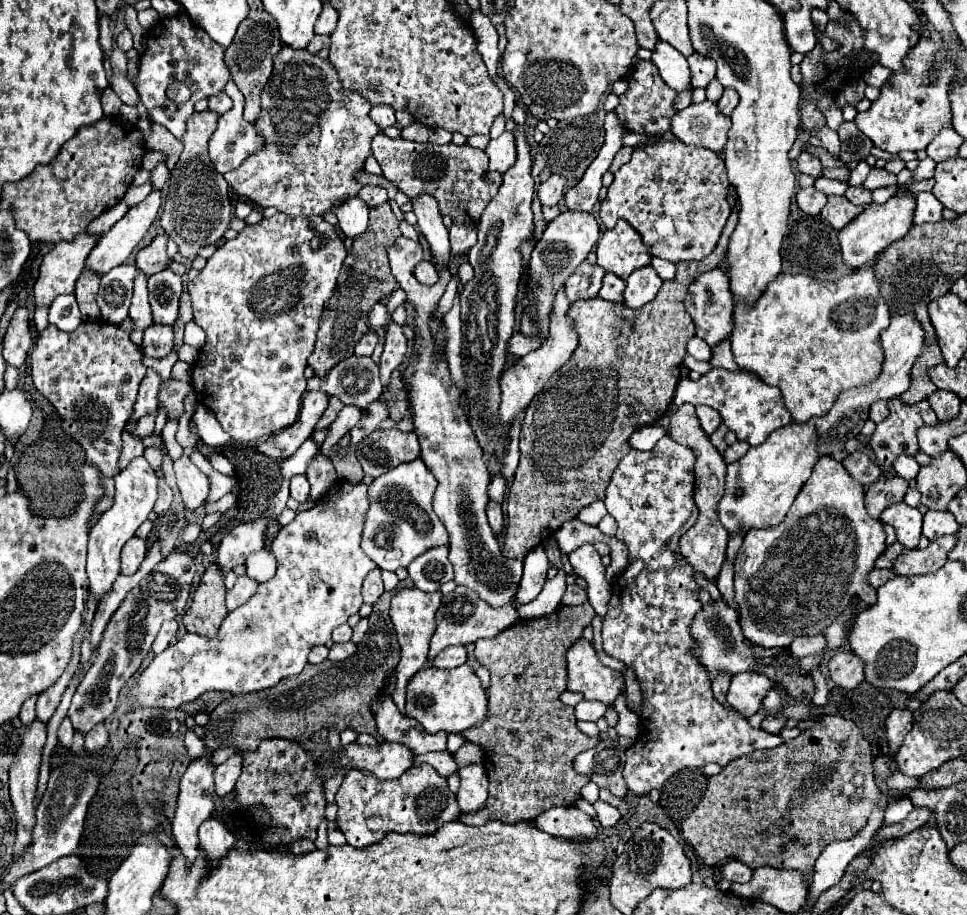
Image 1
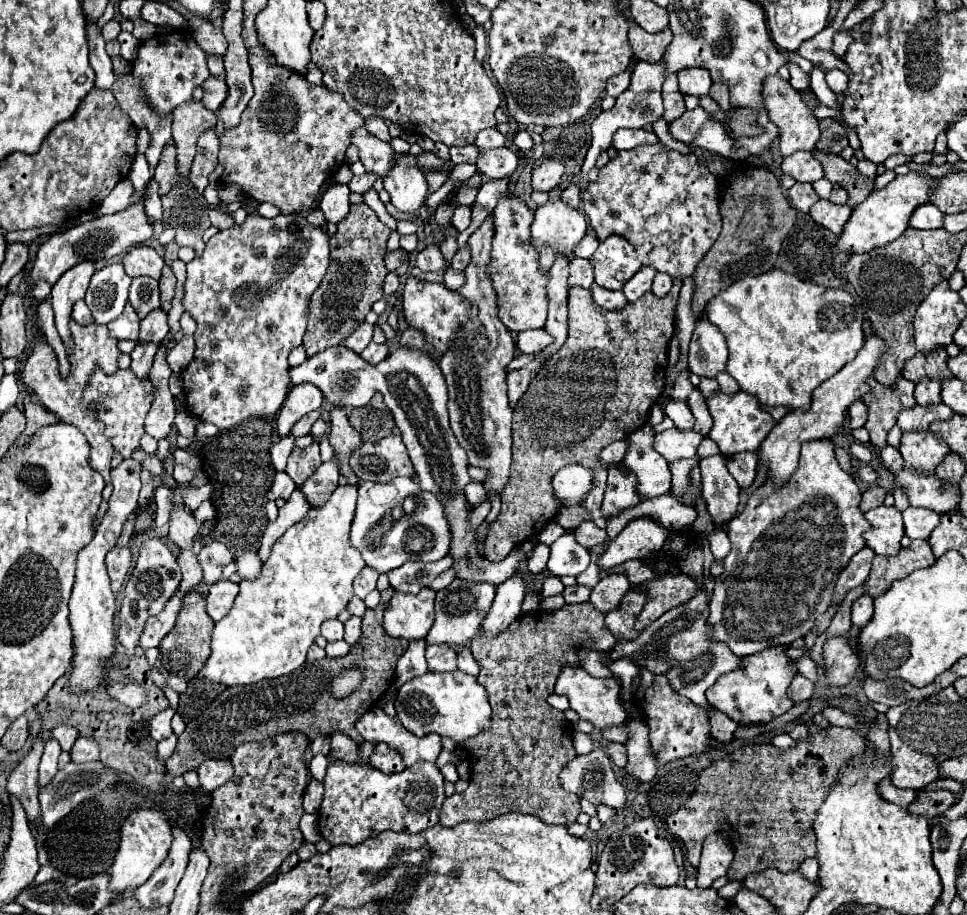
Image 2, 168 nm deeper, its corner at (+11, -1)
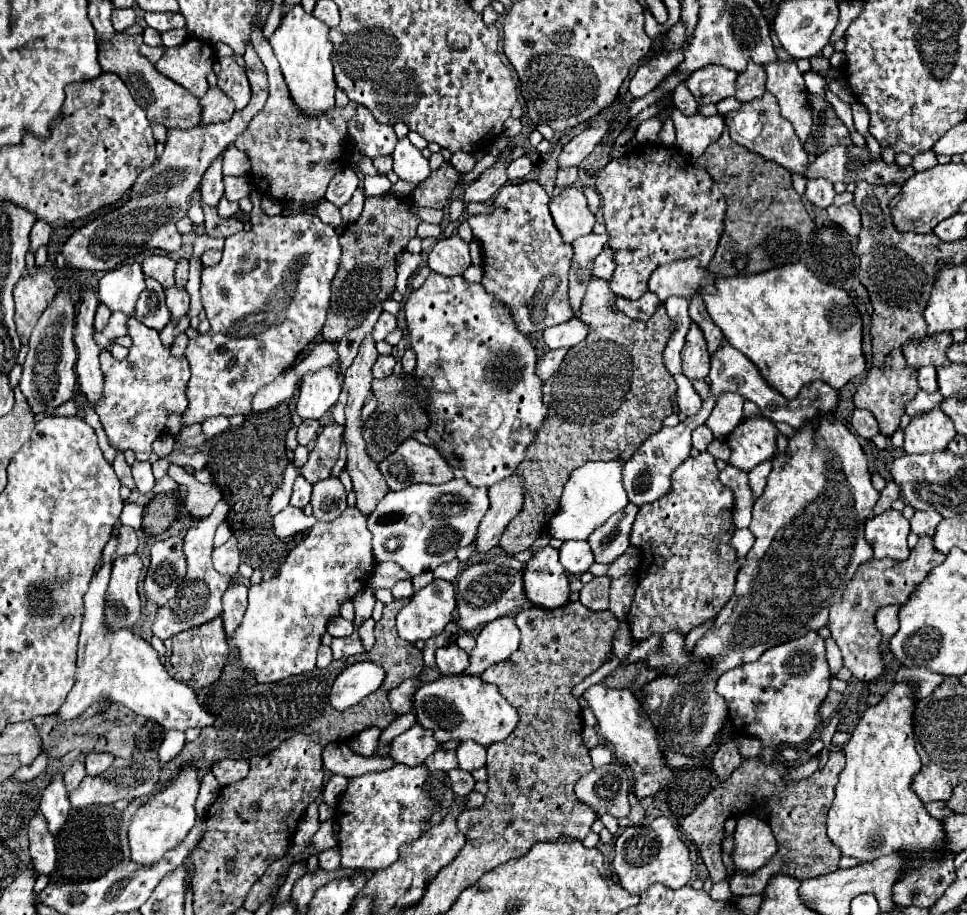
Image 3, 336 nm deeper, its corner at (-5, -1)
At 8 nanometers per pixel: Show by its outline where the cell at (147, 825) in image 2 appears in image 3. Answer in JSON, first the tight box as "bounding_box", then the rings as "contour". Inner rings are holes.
{"bounding_box":[130,770,198,866],"contour":[[[184,770],[184,774],[176,776],[174,782],[164,788],[162,792],[158,792],[156,796],[152,796],[132,818],[130,824],[130,854],[132,860],[140,866],[154,866],[156,862],[160,862],[160,858],[164,858],[164,854],[168,850],[174,850],[174,846],[178,846],[190,832],[190,828],[194,826],[196,820],[196,812],[194,812],[194,802],[198,796],[198,774],[196,770]]]}

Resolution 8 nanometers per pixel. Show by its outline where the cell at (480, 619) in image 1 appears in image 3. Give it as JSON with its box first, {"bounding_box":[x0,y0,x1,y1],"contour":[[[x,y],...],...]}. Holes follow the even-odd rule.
{"bounding_box":[456,564,526,632],"contour":[[[472,564],[460,576],[456,584],[456,624],[464,632],[474,632],[494,618],[508,616],[516,612],[526,602],[522,572],[510,566],[492,566],[492,564]]]}

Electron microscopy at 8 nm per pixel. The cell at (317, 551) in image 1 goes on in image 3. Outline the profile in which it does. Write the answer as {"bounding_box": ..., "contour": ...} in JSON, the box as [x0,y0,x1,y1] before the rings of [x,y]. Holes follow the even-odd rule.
{"bounding_box":[228,506,376,682],"contour":[[[348,506],[334,522],[316,522],[288,552],[284,564],[272,580],[250,586],[244,620],[234,636],[228,638],[228,646],[238,652],[242,668],[248,668],[256,682],[278,682],[282,678],[314,670],[316,648],[322,644],[320,640],[326,634],[328,620],[340,616],[340,606],[352,600],[366,586],[374,564],[376,560],[372,554],[372,534],[366,528],[366,516],[360,514],[358,506]]]}

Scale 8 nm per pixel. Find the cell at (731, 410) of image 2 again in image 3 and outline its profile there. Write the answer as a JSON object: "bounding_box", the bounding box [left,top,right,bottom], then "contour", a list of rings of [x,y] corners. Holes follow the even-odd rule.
{"bounding_box":[726,416,778,470],"contour":[[[750,416],[742,420],[726,438],[730,448],[730,462],[740,470],[752,470],[756,464],[770,460],[776,450],[778,428],[764,416]]]}

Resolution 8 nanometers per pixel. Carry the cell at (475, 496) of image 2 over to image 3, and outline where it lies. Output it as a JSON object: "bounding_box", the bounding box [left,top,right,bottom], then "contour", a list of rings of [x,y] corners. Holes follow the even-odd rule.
{"bounding_box":[406,272,548,488],"contour":[[[430,272],[426,282],[406,300],[406,322],[410,332],[410,346],[416,350],[418,358],[414,370],[416,378],[422,378],[422,384],[432,390],[428,408],[430,418],[444,422],[444,438],[456,446],[454,452],[462,460],[460,474],[472,486],[486,488],[514,474],[526,456],[528,444],[534,440],[536,430],[546,418],[548,408],[542,404],[542,380],[534,374],[536,350],[528,338],[516,330],[508,309],[494,302],[482,284],[468,284],[462,276],[448,278]]]}

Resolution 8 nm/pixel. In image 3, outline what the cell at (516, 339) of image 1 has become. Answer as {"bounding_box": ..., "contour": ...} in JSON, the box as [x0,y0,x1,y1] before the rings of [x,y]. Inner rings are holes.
{"bounding_box":[544,318,588,348],"contour":[[[570,318],[564,324],[544,330],[544,342],[548,348],[572,348],[580,340],[584,340],[586,334],[588,334],[586,324],[578,318]]]}

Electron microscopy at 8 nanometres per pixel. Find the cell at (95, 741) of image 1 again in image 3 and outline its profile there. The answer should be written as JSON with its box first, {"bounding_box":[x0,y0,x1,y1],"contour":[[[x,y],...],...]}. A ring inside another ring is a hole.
{"bounding_box":[84,752,114,776],"contour":[[[90,752],[86,758],[84,758],[84,764],[86,764],[86,772],[90,776],[98,776],[102,774],[110,764],[112,764],[114,756],[112,754],[98,754],[98,752]]]}

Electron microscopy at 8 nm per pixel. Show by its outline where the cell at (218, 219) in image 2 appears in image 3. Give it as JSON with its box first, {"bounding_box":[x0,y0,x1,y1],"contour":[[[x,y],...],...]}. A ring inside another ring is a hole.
{"bounding_box":[196,192,242,238],"contour":[[[198,192],[196,198],[198,198],[198,202],[200,202],[202,210],[204,210],[204,216],[206,216],[206,220],[204,220],[204,232],[208,236],[222,236],[222,238],[226,238],[226,236],[232,236],[232,234],[236,234],[236,232],[242,230],[242,222],[240,220],[236,220],[236,218],[220,218],[218,210],[212,208],[212,206],[204,206],[204,202],[202,202],[200,196],[202,194]]]}

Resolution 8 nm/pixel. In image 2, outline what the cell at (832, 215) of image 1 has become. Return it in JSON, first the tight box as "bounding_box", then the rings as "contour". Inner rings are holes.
{"bounding_box":[810,200,852,234],"contour":[[[818,200],[812,208],[810,208],[810,216],[816,224],[832,230],[834,234],[842,234],[844,230],[844,224],[848,222],[852,210],[848,206],[838,206],[838,204],[832,204],[830,200]]]}

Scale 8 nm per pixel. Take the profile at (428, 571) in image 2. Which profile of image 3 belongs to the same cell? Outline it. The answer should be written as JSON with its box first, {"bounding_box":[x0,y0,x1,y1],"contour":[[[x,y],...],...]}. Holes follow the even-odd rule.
{"bounding_box":[392,578,414,600],"contour":[[[406,578],[404,582],[396,582],[396,586],[392,588],[392,594],[396,600],[400,598],[410,598],[414,594],[414,584],[412,584],[412,578]]]}

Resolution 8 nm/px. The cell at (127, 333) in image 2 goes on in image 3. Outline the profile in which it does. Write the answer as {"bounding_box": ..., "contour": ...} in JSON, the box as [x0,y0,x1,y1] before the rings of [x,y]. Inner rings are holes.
{"bounding_box":[94,316,190,460],"contour":[[[134,316],[128,318],[128,330],[134,344],[126,360],[116,360],[108,350],[100,353],[104,396],[94,404],[94,410],[116,450],[134,450],[136,460],[148,460],[152,454],[152,442],[164,434],[168,414],[184,412],[188,406],[184,390],[190,378],[190,364],[186,358],[172,358],[162,346],[158,332],[150,330]]]}

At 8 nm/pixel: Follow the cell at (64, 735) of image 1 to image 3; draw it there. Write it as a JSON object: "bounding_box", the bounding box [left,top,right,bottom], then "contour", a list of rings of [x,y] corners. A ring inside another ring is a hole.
{"bounding_box":[40,772,70,834],"contour":[[[62,772],[54,774],[50,784],[46,786],[42,800],[40,800],[40,810],[42,810],[44,818],[48,820],[48,830],[56,834],[64,826],[68,812],[70,812],[70,800],[68,800]]]}

